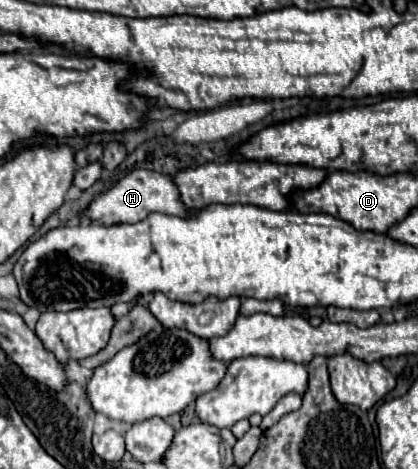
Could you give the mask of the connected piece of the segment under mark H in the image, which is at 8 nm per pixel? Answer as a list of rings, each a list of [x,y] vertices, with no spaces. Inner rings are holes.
[[[134,169],[120,181],[116,181],[110,189],[98,193],[84,209],[84,215],[90,221],[100,221],[104,225],[114,225],[114,223],[136,223],[142,221],[148,213],[168,213],[168,215],[182,215],[188,217],[186,207],[180,201],[178,189],[174,181],[168,175],[156,173],[156,171],[146,171],[146,169]]]

